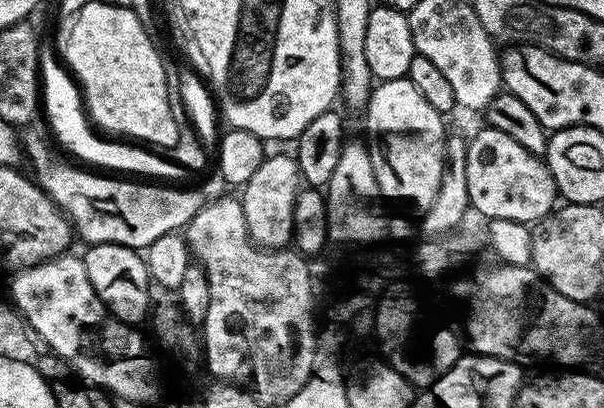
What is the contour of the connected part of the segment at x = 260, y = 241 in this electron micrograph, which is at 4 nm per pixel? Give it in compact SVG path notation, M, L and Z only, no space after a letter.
M278 153L275 157L263 156L256 175L248 179L240 189L244 207L244 223L248 223L248 235L261 249L284 249L294 240L294 208L300 192L298 163L293 156Z

